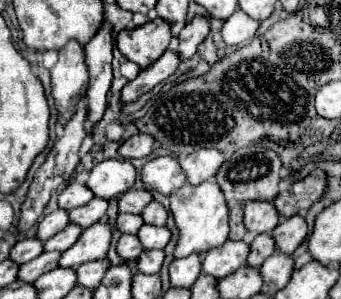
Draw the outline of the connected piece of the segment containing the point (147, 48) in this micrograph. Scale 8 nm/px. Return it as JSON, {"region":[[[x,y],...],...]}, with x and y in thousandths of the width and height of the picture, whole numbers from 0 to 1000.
{"region":[[[457,57],[411,90],[352,104],[340,124],[340,157],[370,197],[428,231],[487,171],[499,130],[499,84]]]}

